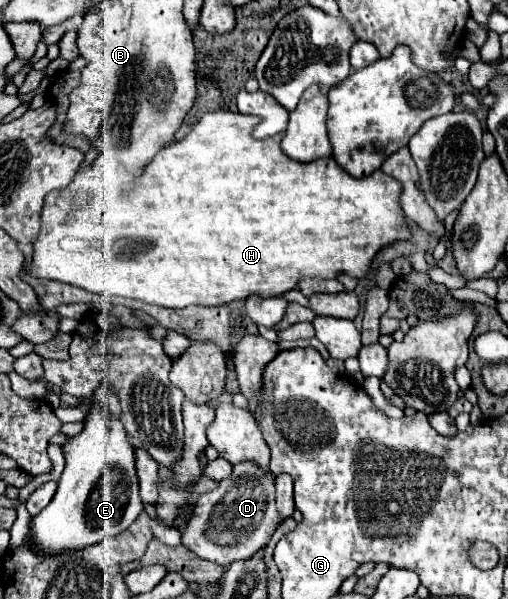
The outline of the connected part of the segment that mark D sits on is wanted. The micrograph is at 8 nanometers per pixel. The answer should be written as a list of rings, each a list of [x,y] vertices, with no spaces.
[[[252,462],[236,464],[234,472],[226,480],[222,480],[216,490],[212,490],[210,494],[198,496],[194,512],[190,516],[190,522],[182,530],[182,544],[200,558],[206,558],[214,564],[230,566],[234,560],[246,560],[254,552],[264,548],[268,544],[270,536],[274,534],[276,524],[278,524],[278,510],[276,510],[276,502],[274,502],[274,478],[272,478],[272,474],[258,470],[258,466],[254,466]]]

